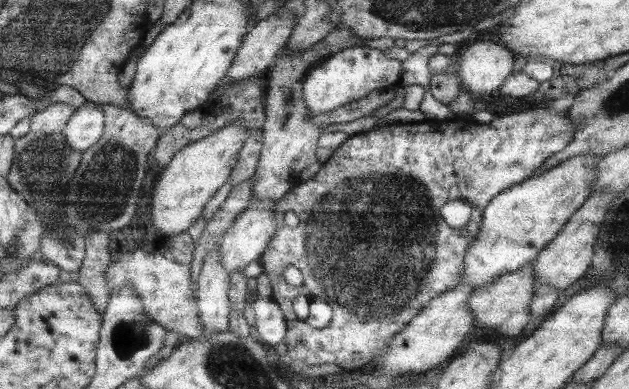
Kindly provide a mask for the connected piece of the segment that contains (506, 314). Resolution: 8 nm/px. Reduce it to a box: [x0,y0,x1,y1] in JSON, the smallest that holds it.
[467,260,536,339]

